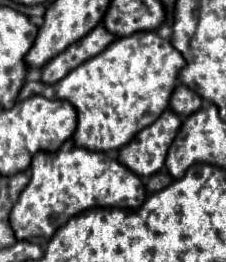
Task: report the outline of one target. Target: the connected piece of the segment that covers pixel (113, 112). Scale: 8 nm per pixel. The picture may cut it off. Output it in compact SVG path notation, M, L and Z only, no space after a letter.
M138 31L130 37L116 37L102 53L84 61L56 85L26 83L24 93L42 93L46 99L64 99L76 107L78 127L74 143L90 151L118 151L142 127L148 127L168 107L178 71L186 65L182 53L154 31Z

